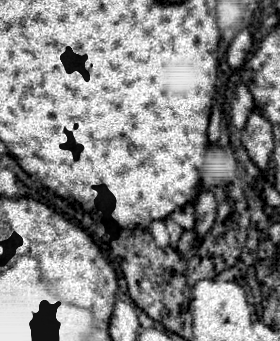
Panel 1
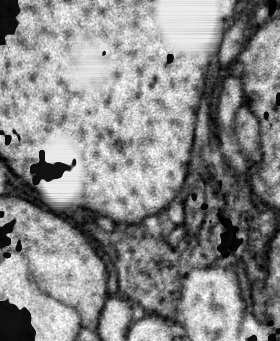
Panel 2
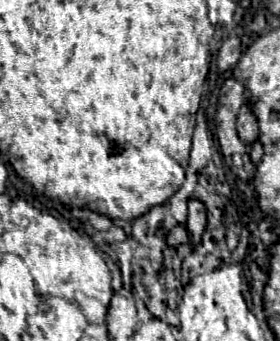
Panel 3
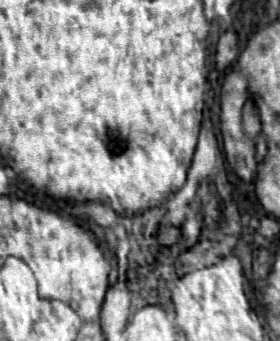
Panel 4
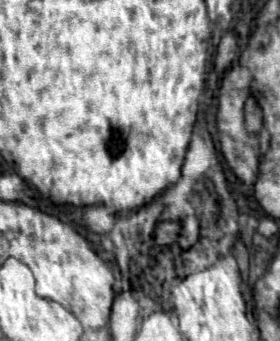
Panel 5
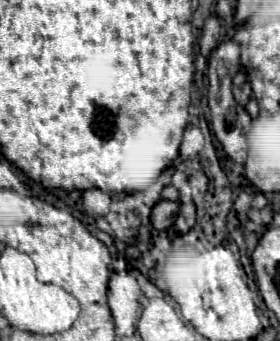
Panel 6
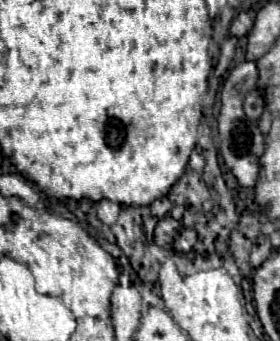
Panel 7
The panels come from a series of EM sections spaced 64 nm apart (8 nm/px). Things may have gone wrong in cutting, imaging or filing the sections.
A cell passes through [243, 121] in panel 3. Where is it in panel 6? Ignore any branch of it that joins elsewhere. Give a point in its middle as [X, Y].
[243, 92]

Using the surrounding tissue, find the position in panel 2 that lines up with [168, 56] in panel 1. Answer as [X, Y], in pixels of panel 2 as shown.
[155, 49]

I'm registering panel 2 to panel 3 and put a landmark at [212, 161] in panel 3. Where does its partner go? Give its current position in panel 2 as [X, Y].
[211, 160]

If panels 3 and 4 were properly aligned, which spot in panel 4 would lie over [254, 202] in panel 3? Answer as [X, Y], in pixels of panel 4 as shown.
[256, 200]

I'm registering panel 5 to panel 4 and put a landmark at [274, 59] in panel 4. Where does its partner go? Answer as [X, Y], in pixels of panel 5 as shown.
[274, 58]

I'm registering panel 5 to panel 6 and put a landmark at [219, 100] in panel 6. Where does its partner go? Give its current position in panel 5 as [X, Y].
[228, 121]

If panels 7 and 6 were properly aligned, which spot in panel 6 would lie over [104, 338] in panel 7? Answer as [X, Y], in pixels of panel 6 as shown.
[106, 323]

